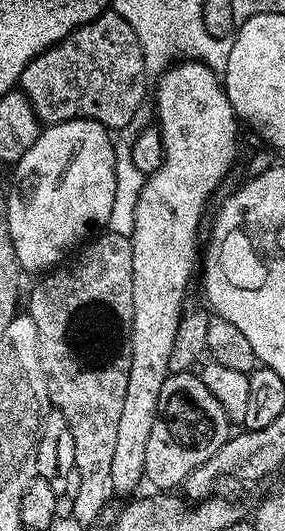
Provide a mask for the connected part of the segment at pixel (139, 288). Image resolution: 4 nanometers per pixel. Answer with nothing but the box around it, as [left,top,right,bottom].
[110,59,240,494]

